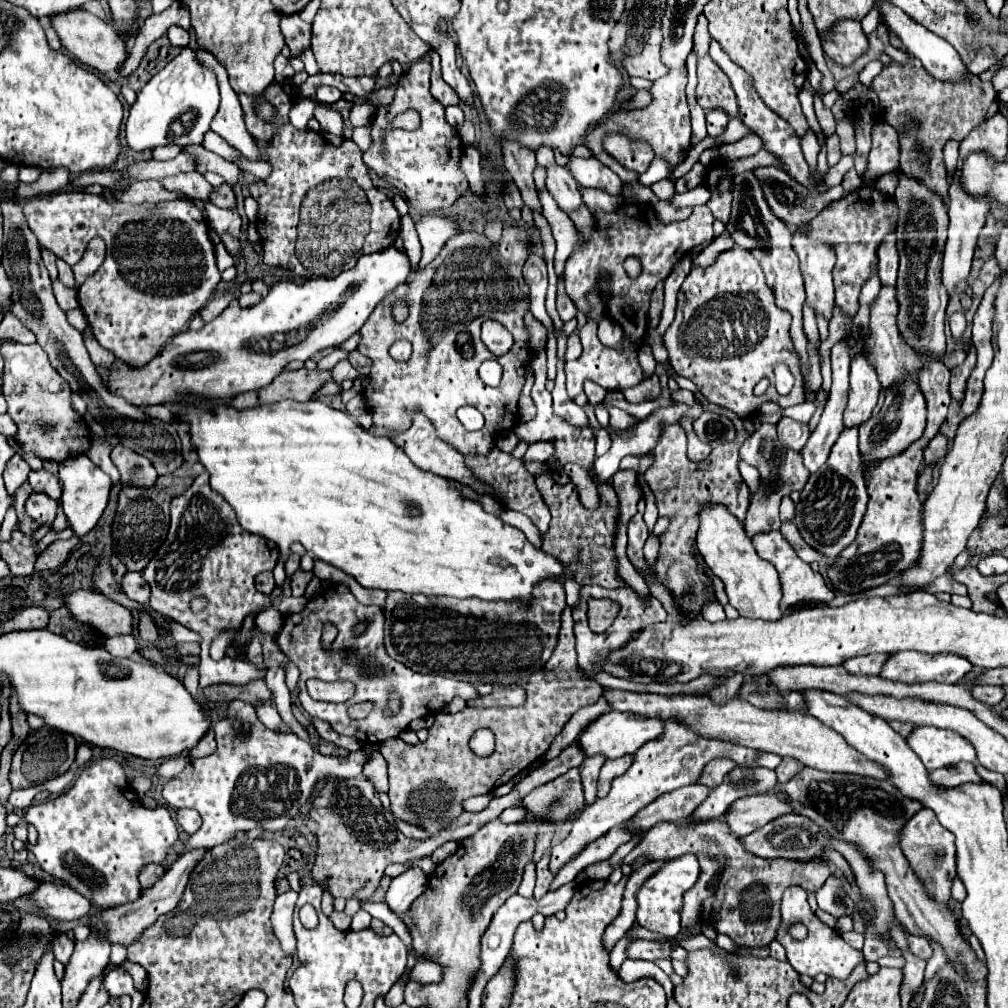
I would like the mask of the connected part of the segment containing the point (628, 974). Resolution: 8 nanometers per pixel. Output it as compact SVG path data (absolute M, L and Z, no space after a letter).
M627 959L621 965L619 975L621 975L621 981L629 981L629 983L633 983L637 979L643 979L643 977L651 977L651 979L659 981L665 987L665 993L667 993L669 999L673 997L673 983L671 983L671 979L651 961L631 961L631 959Z

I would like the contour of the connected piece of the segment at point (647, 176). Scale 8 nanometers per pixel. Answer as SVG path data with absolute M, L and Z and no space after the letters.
M655 157L651 161L649 169L643 175L639 175L639 183L649 187L661 179L667 179L667 175L669 175L669 165L665 165L665 161L661 161L661 157Z

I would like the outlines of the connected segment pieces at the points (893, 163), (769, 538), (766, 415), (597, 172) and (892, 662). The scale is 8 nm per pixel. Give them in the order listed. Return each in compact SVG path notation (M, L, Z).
M883 121L873 125L871 137L873 145L869 151L869 169L865 177L881 177L899 165L899 139L897 131Z
M779 531L755 535L755 537L753 537L753 545L755 545L755 551L759 553L759 557L765 559L765 561L769 561L769 563L777 569L777 573L779 573L779 577L781 577L781 589L783 589L781 609L783 609L783 611L793 609L793 607L797 607L797 605L805 605L805 603L829 603L829 601L835 597L833 589L825 583L823 575L817 573L817 571L813 571L813 569L809 567L809 563L801 561L801 559L795 555L793 547L783 539L783 535L781 535Z
M763 403L759 409L759 419L767 421L767 423L777 423L781 419L781 407L775 403Z
M571 159L569 163L571 175L581 187L595 187L603 189L609 195L621 195L623 181L605 165L601 165L597 159Z
M893 653L891 659L885 663L881 677L901 683L925 683L925 681L939 681L939 683L957 683L965 677L973 665L957 655L957 653Z

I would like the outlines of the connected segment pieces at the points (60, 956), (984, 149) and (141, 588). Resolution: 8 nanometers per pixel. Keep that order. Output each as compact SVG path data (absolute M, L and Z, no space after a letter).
M59 935L55 939L55 945L53 945L53 953L55 953L55 959L61 961L63 965L69 963L69 957L73 955L73 941L67 937L67 935Z
M997 113L985 121L985 125L979 125L965 137L959 145L959 161L957 167L961 169L961 157L967 157L969 153L993 153L997 161L1005 159L1007 155L1007 119Z
M127 573L123 577L123 583L121 585L123 585L123 593L129 599L133 599L137 603L147 603L149 601L151 589L149 589L149 583L141 577L141 573Z

